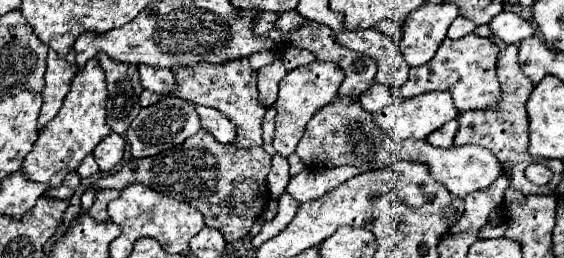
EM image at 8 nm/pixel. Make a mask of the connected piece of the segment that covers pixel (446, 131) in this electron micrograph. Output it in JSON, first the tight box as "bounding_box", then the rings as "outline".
{"bounding_box":[426,118,458,148],"outline":[[[454,118],[454,120],[450,120],[448,124],[440,126],[436,132],[432,132],[432,136],[428,136],[426,140],[428,140],[432,146],[442,146],[442,148],[448,148],[448,146],[452,146],[456,132],[458,132],[458,120]]]}

